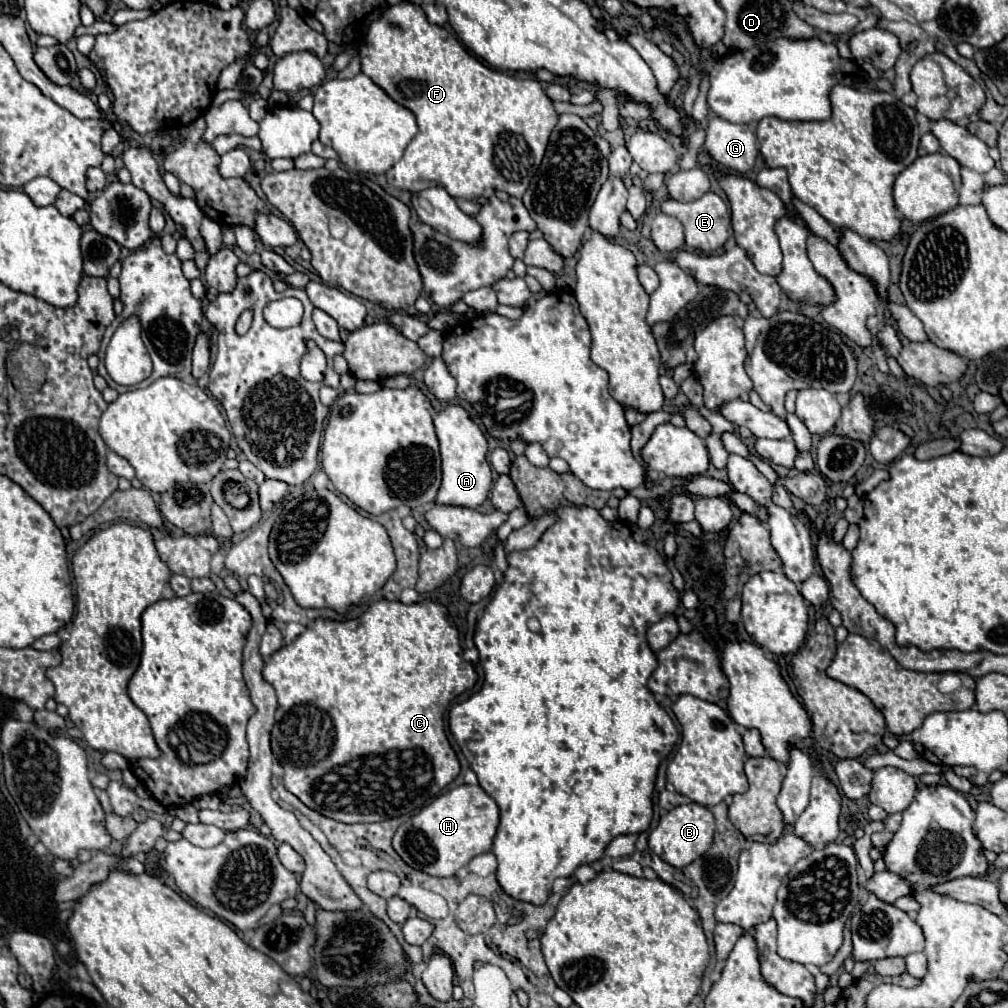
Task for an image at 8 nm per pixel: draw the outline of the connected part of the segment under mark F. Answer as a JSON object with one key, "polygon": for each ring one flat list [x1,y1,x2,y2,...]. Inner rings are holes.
{"polygon":[[410,3,390,5,380,19,372,21,360,49,360,73,380,85,390,99,410,109,420,129,406,147,404,157,386,173,388,185,408,193,420,193,426,187,444,187,452,197,460,199,492,197,496,191,506,191,512,197,524,195,530,181,508,181,502,177,494,165,494,143,502,131,512,131,522,137,532,159,543,159,550,131,558,123,558,115,536,79,522,79,484,65,472,57,450,31,428,23,422,7]]}

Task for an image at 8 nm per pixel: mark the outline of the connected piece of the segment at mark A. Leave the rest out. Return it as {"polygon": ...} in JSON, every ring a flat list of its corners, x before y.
{"polygon":[[448,405,444,411,440,411,434,417,434,427,442,455,442,485,434,503,478,509,486,501,492,487,492,469,486,461,488,443,480,427,470,419,470,415,460,405]]}

